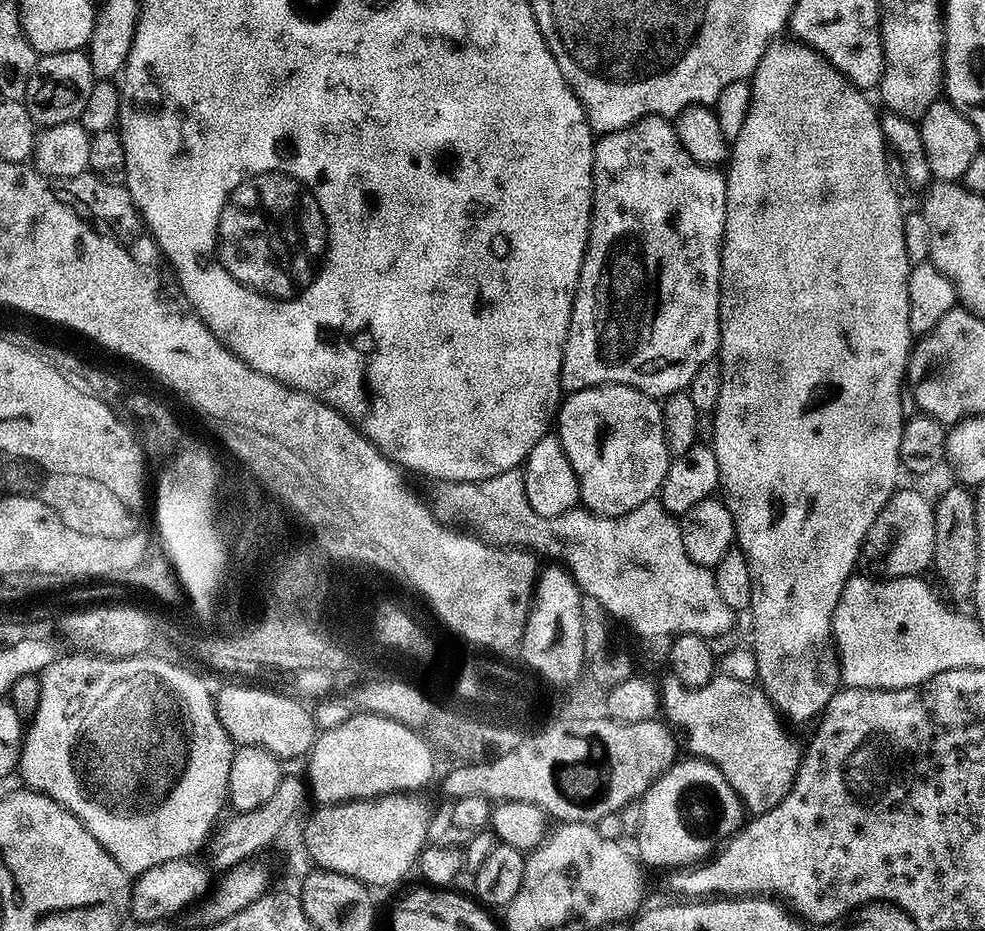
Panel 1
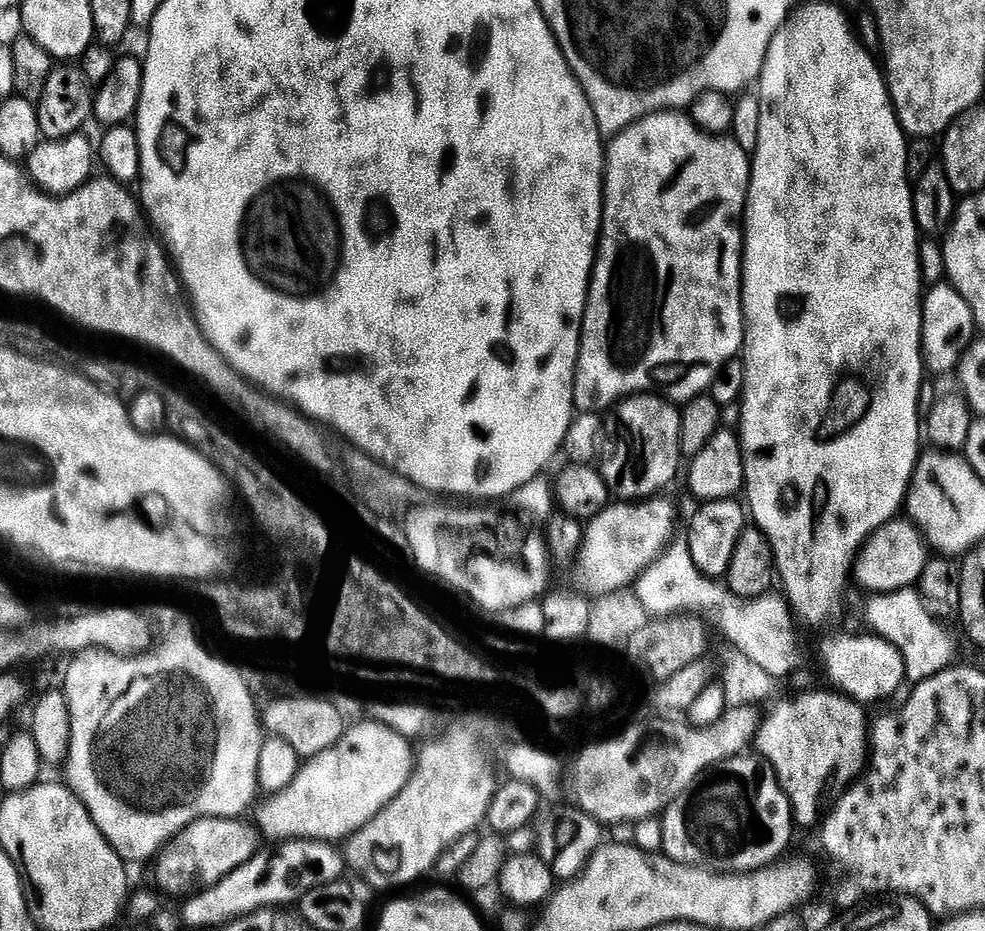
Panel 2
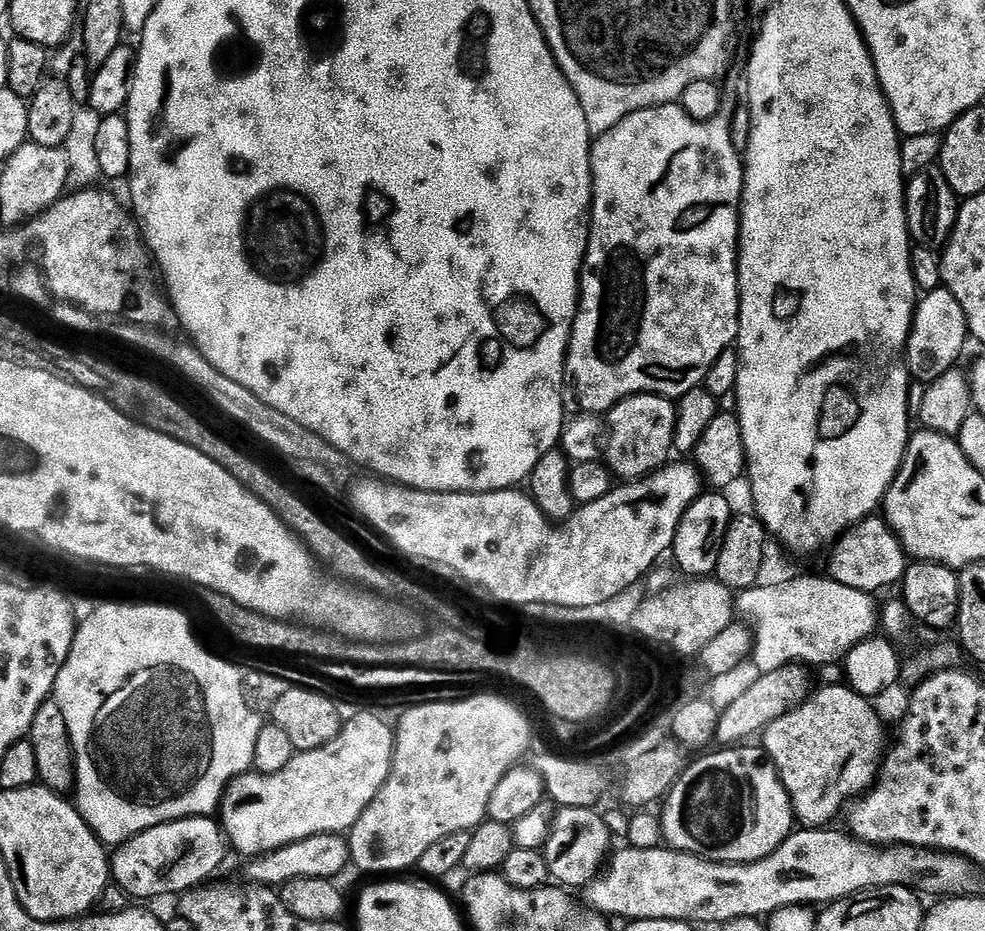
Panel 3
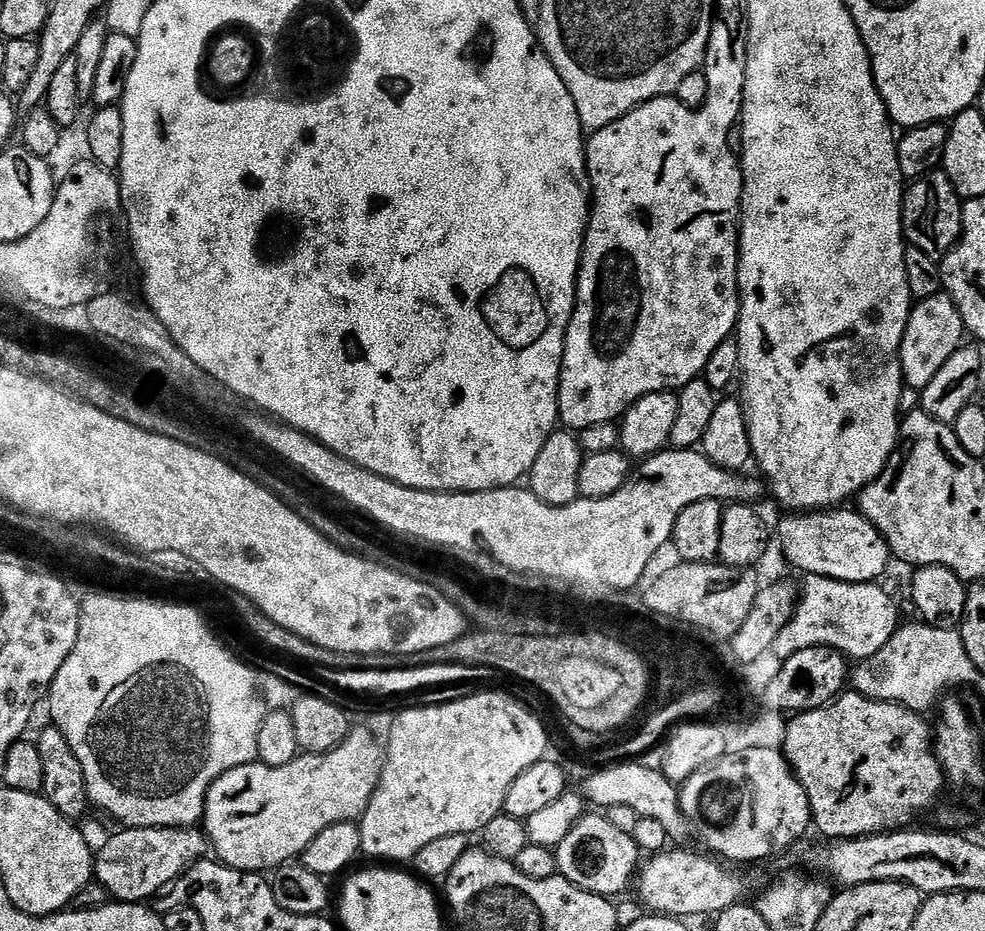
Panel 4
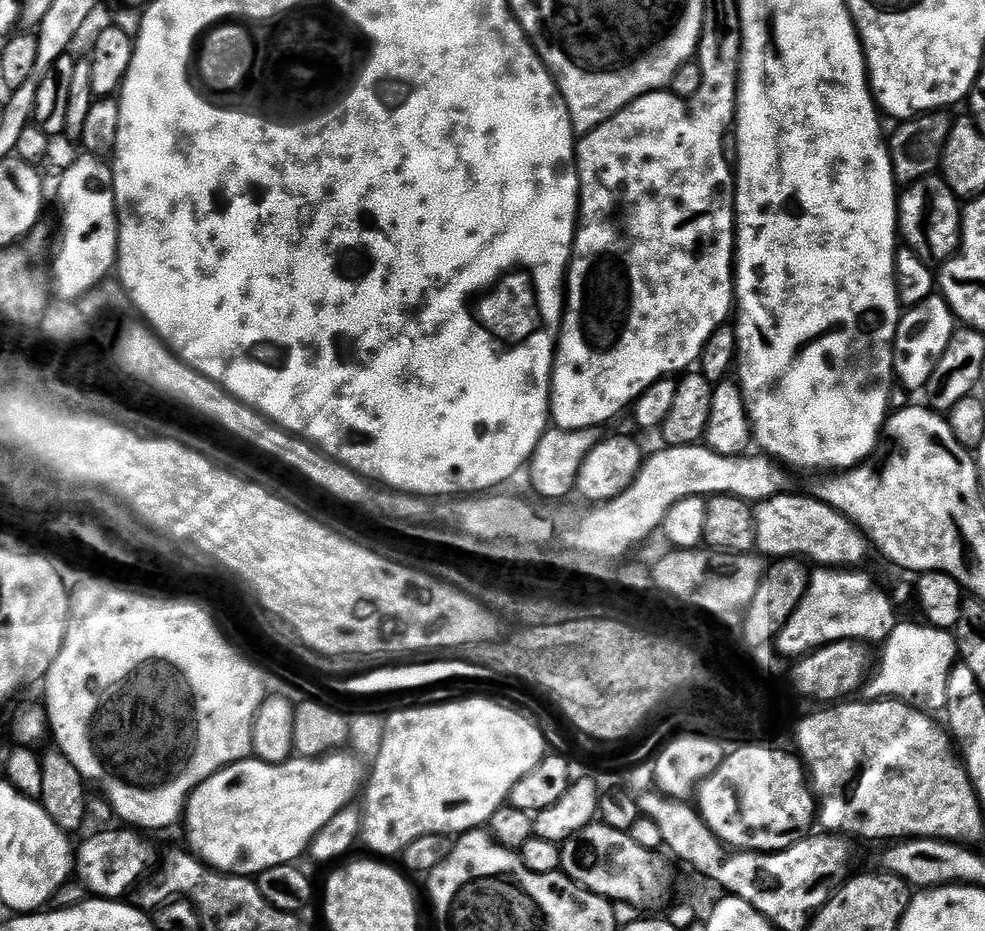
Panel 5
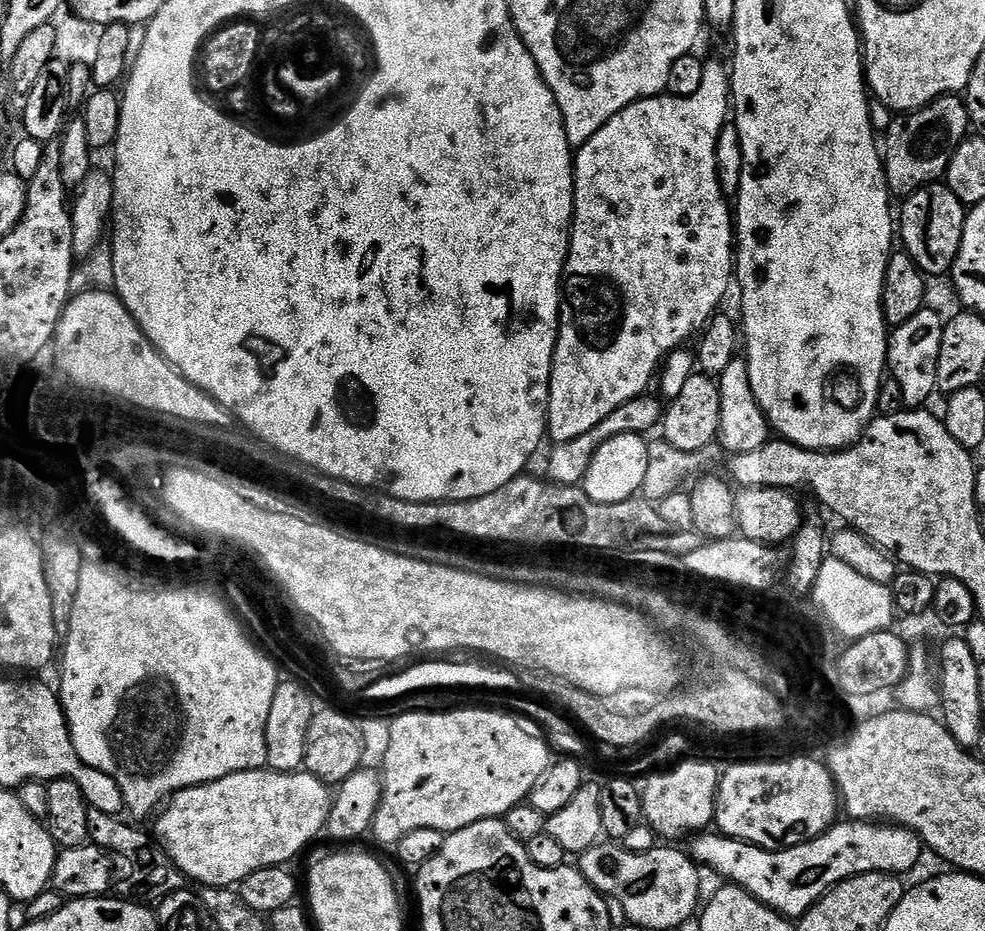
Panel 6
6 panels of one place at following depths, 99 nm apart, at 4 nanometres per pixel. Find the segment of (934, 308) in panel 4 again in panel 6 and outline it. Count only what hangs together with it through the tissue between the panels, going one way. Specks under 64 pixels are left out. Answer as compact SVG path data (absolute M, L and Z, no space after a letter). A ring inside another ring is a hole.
M923 307L914 318L895 325L888 338L887 371L891 379L898 382L900 393L904 399L904 408L920 410L932 395L937 395L936 375L938 374L939 347L942 344L942 334L945 321L934 310Z

